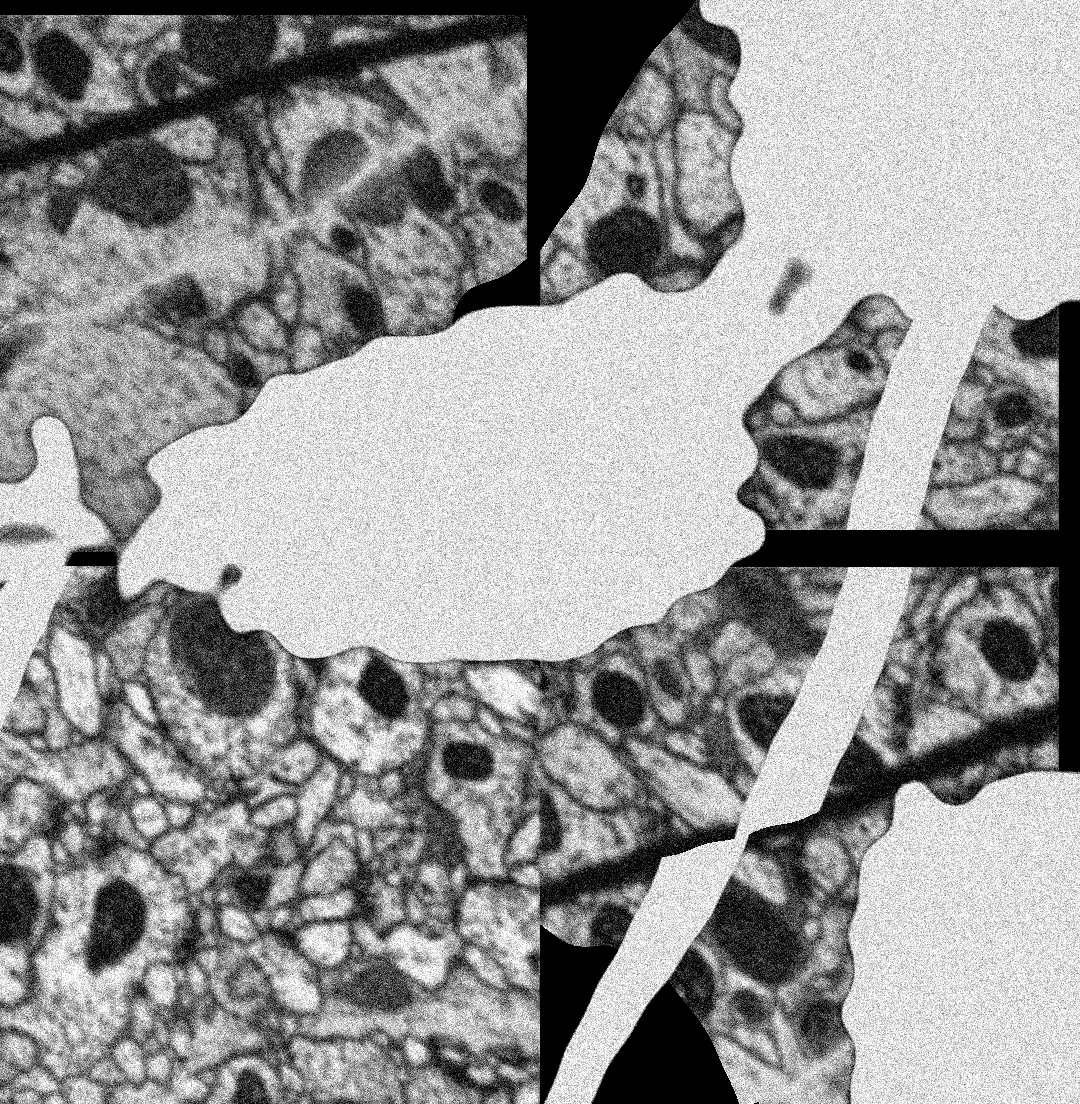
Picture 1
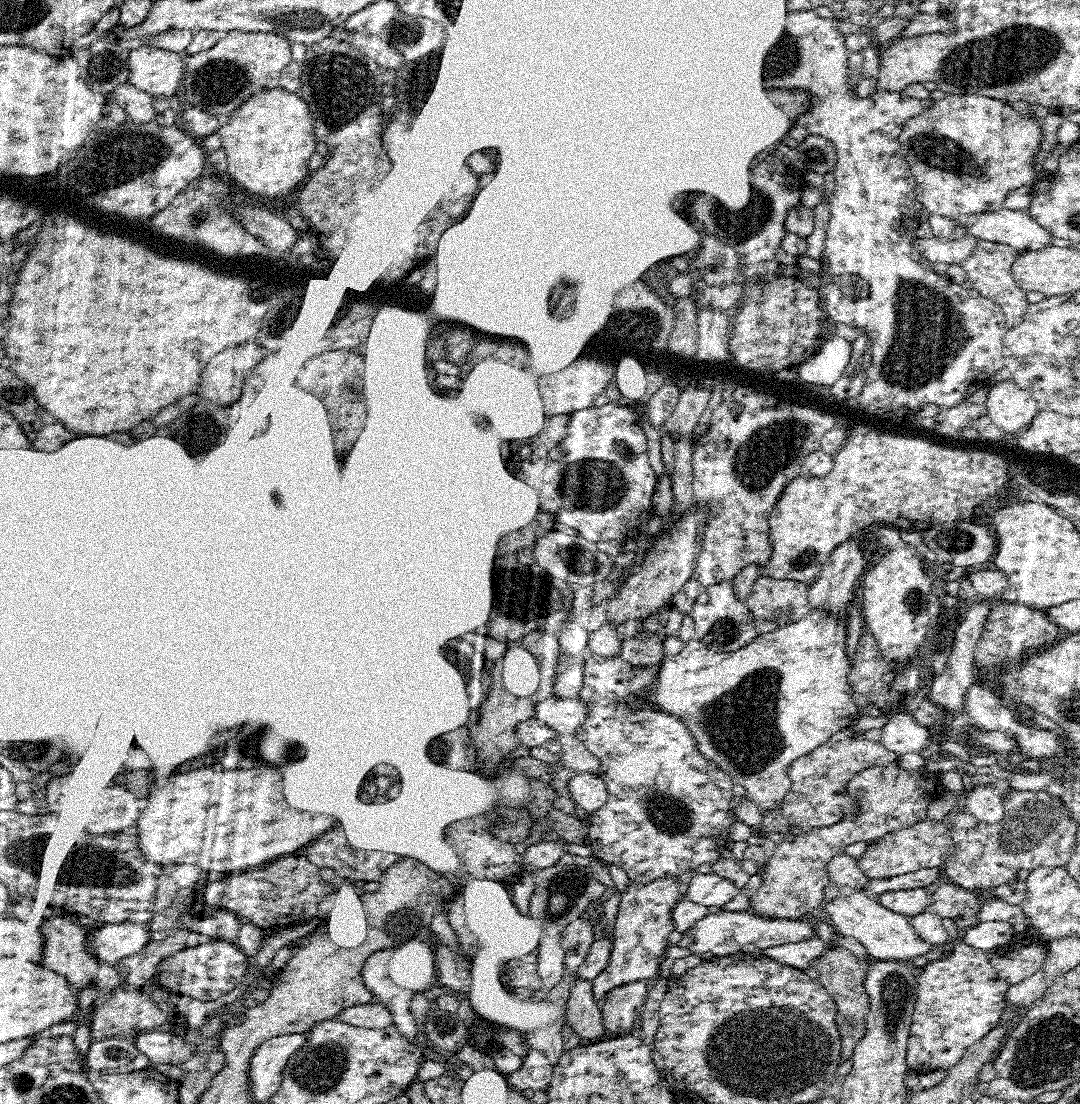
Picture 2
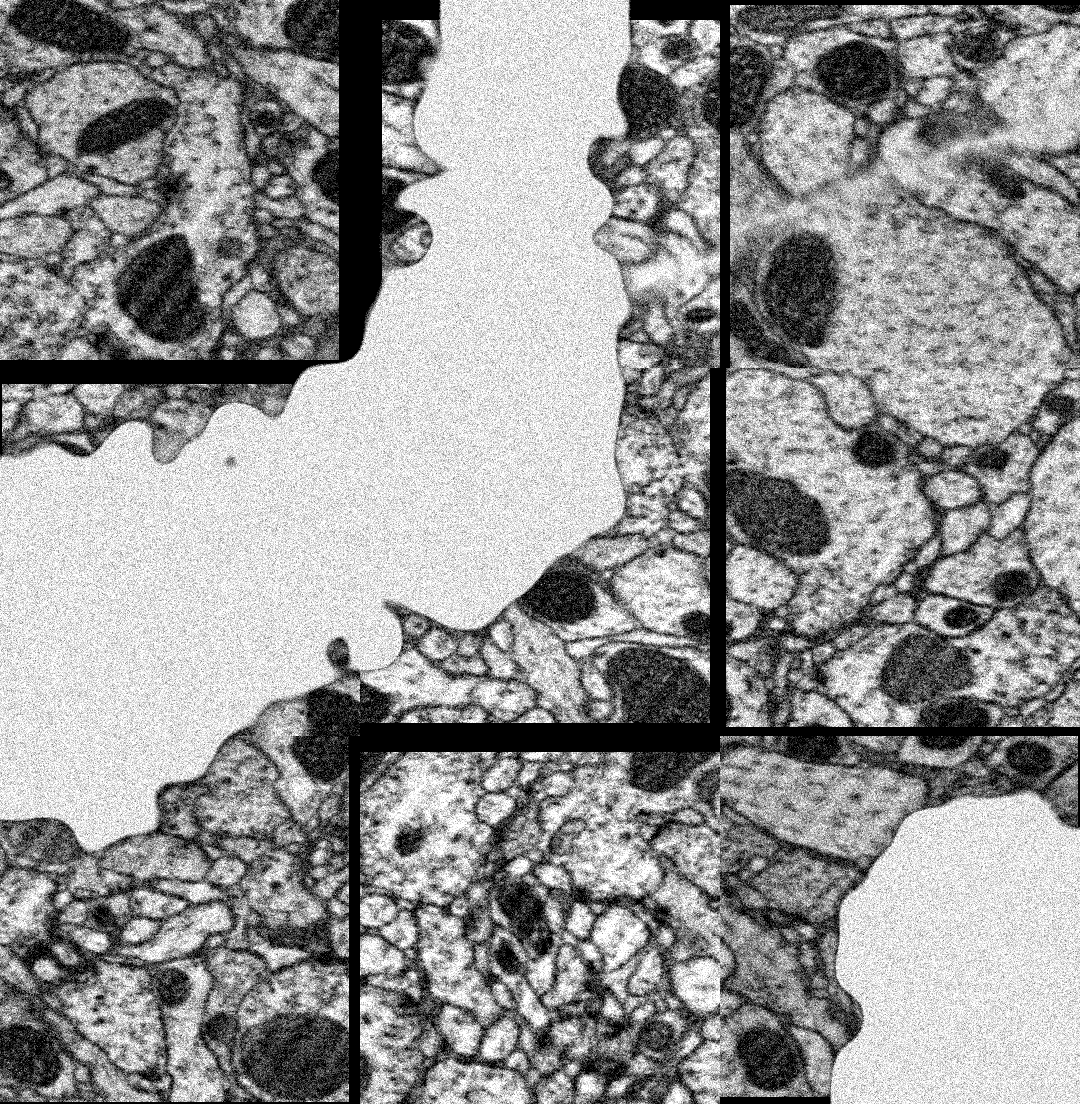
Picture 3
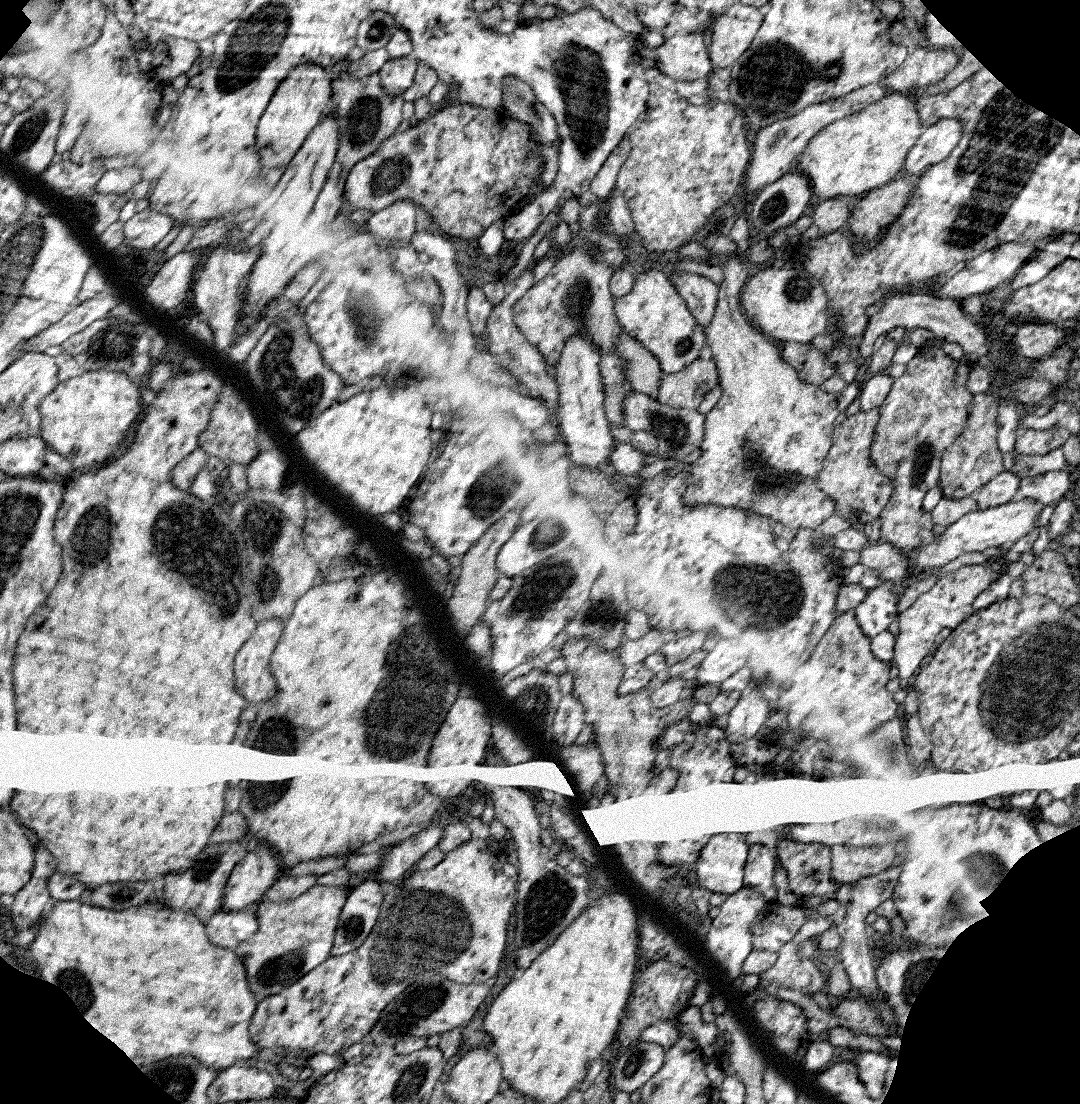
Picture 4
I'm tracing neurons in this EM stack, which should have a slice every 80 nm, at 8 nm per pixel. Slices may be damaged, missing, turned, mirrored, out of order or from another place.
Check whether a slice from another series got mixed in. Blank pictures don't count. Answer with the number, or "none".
none

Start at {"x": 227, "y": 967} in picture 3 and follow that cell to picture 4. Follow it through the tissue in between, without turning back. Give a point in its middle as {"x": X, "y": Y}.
{"x": 1050, "y": 574}

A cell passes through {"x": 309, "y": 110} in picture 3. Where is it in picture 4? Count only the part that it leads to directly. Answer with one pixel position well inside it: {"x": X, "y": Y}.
{"x": 295, "y": 109}

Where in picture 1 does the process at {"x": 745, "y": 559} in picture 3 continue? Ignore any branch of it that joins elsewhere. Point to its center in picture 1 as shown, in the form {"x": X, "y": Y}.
{"x": 185, "y": 129}

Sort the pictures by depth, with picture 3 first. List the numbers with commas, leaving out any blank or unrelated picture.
3, 2, 1, 4

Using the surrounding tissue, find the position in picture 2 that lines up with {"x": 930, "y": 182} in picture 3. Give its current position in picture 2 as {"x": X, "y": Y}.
{"x": 125, "y": 204}

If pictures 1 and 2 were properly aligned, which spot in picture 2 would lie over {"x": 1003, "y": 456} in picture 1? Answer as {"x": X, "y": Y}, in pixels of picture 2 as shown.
{"x": 703, "y": 588}

